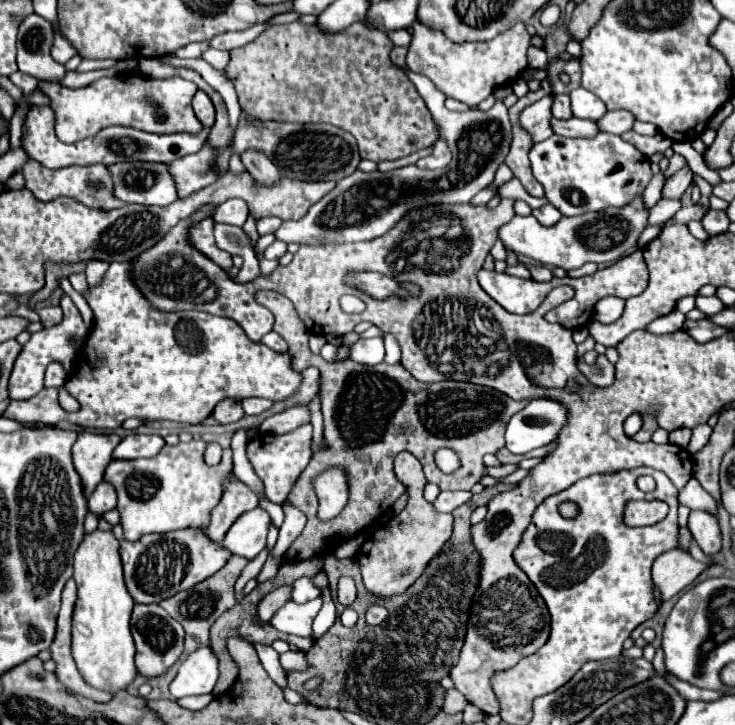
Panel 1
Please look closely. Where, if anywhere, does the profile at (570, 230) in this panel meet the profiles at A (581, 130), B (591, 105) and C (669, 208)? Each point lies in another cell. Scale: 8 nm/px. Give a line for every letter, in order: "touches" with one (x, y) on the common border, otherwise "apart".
A: apart
B: apart
C: touches (647, 217)

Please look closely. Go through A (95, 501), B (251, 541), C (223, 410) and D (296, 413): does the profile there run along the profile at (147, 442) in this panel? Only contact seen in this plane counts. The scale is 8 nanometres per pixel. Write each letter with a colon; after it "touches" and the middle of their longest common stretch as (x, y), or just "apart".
A: apart
B: apart
C: apart
D: apart

